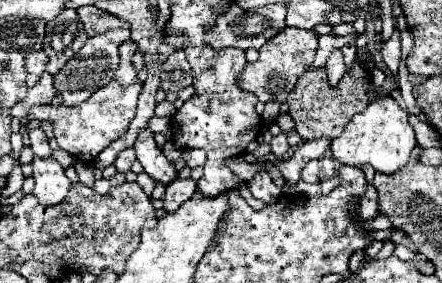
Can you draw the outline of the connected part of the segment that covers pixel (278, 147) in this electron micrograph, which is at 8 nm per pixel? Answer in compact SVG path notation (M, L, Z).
M278 134L278 136L272 138L272 154L274 154L278 160L284 158L284 154L288 152L288 148L290 148L290 144L288 144L286 134Z

